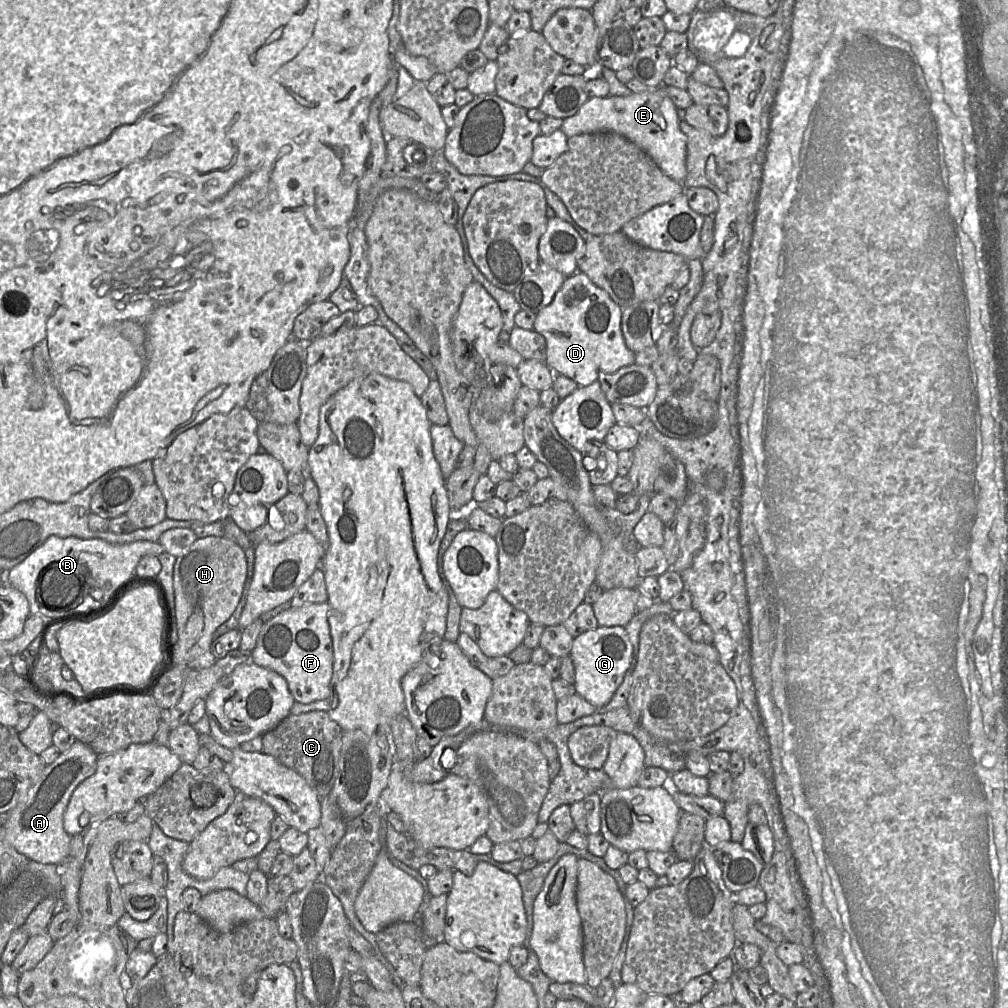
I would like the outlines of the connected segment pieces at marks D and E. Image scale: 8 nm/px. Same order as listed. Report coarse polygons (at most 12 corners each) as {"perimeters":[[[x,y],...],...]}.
{"perimeters":[[[577,271],[537,313],[545,364],[585,387],[635,364],[622,309]],[[663,88],[588,98],[568,138],[619,134],[683,184],[686,136]]]}

